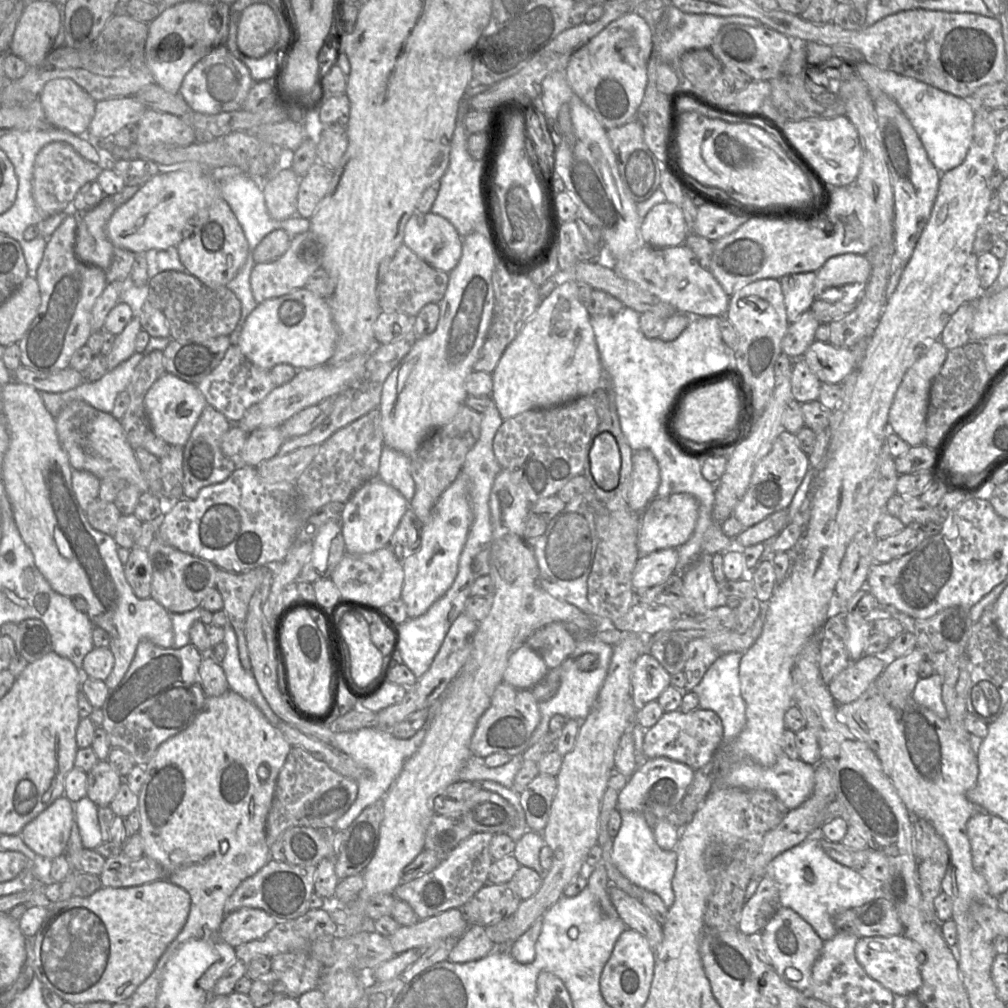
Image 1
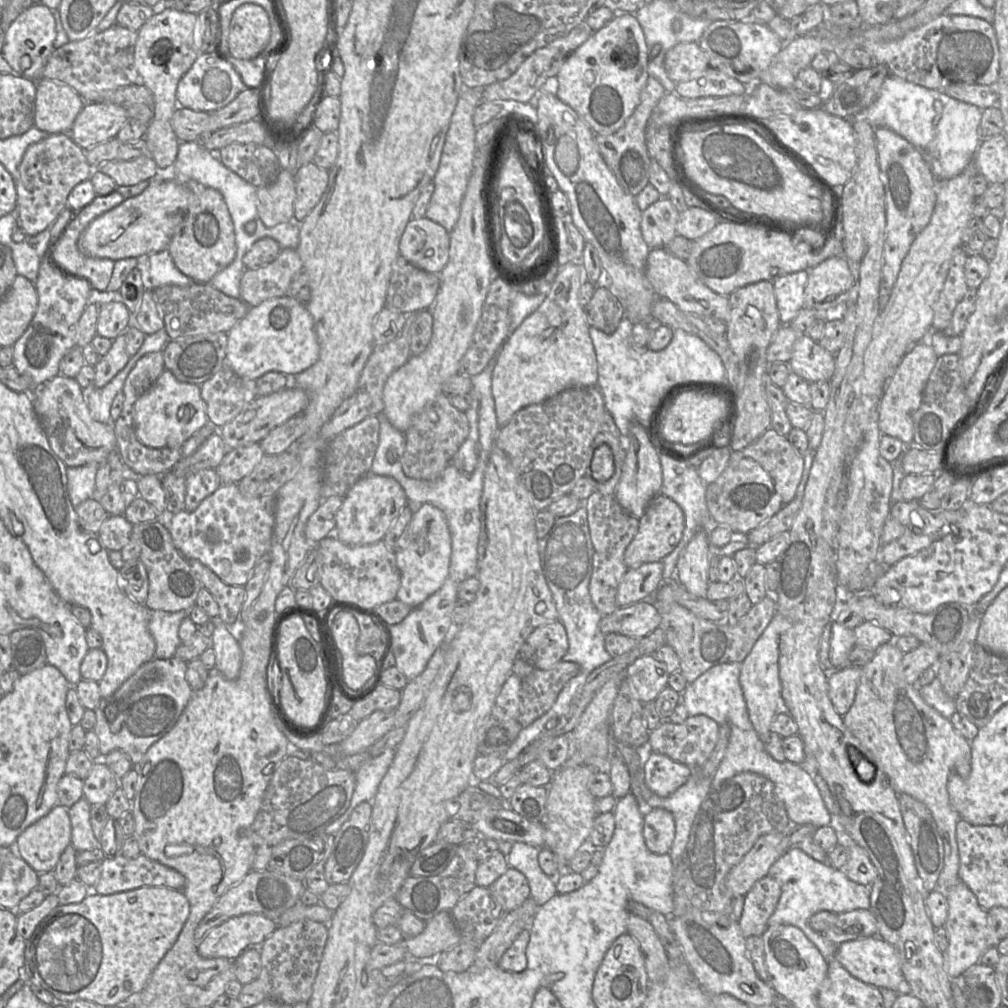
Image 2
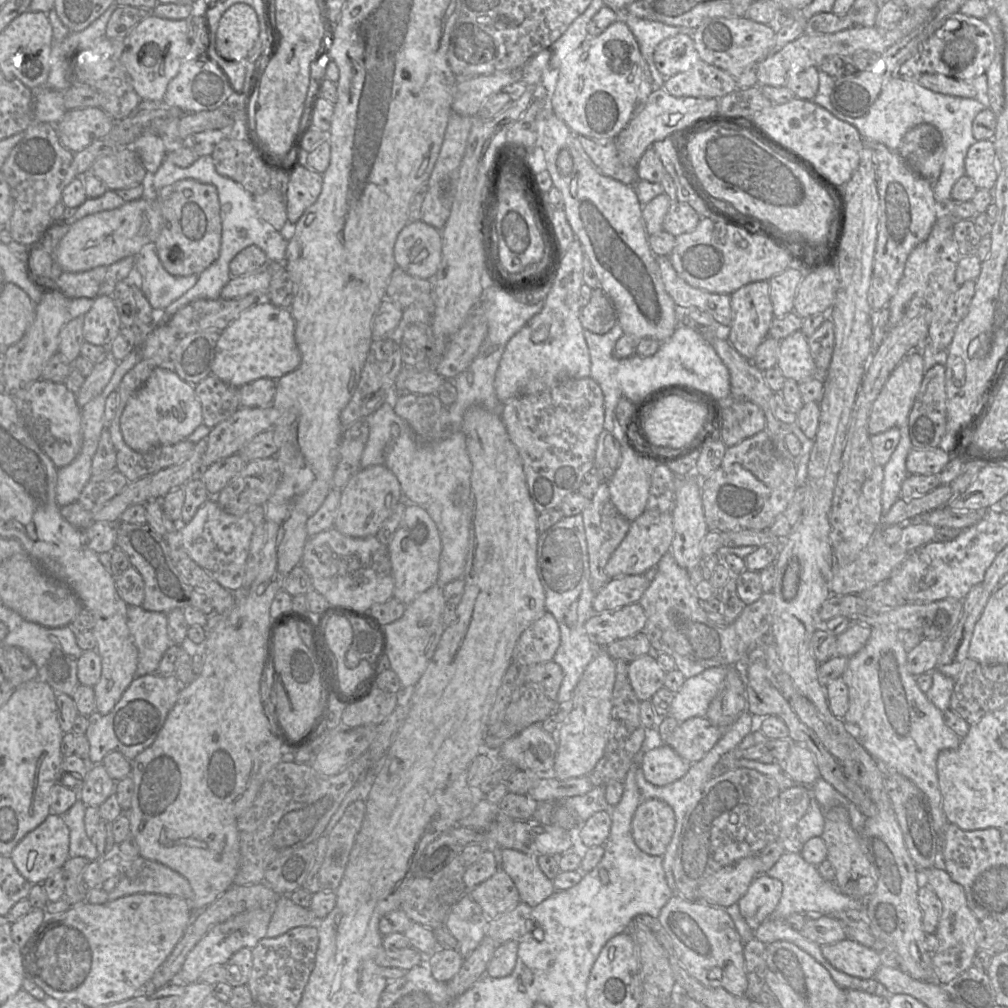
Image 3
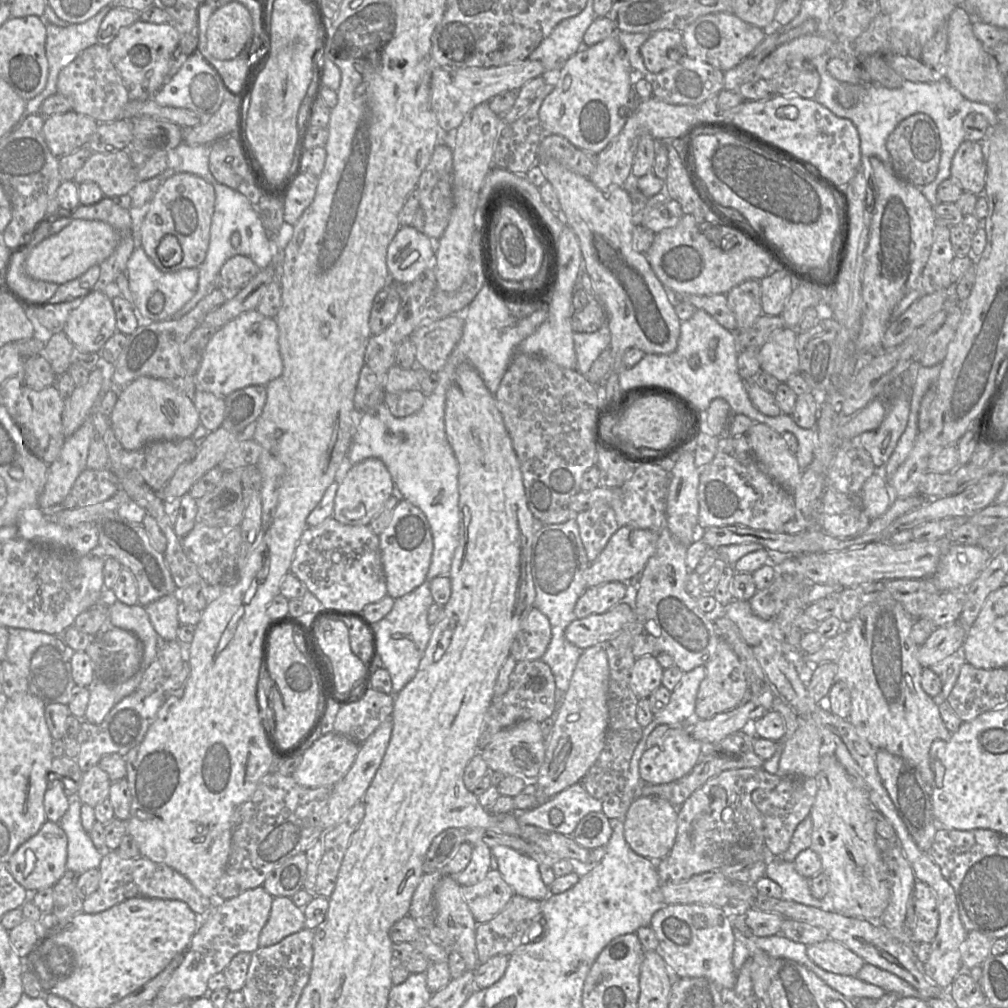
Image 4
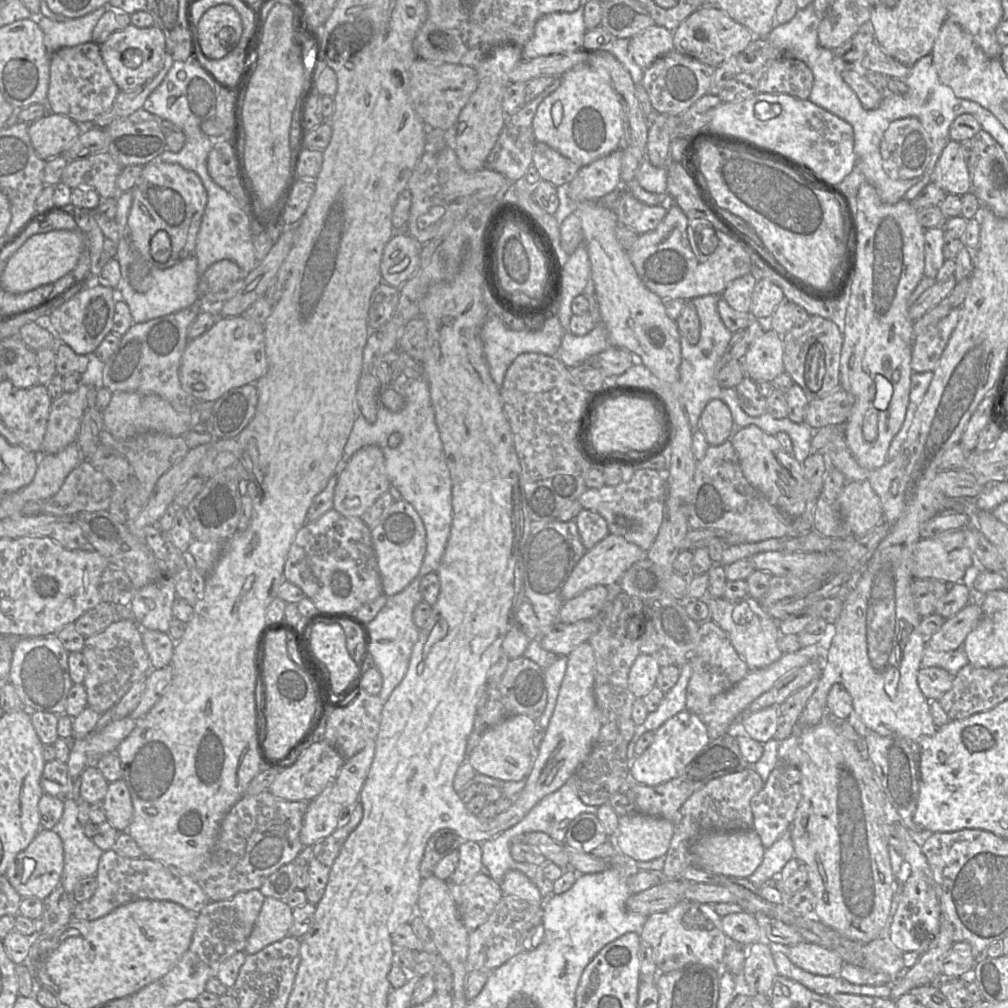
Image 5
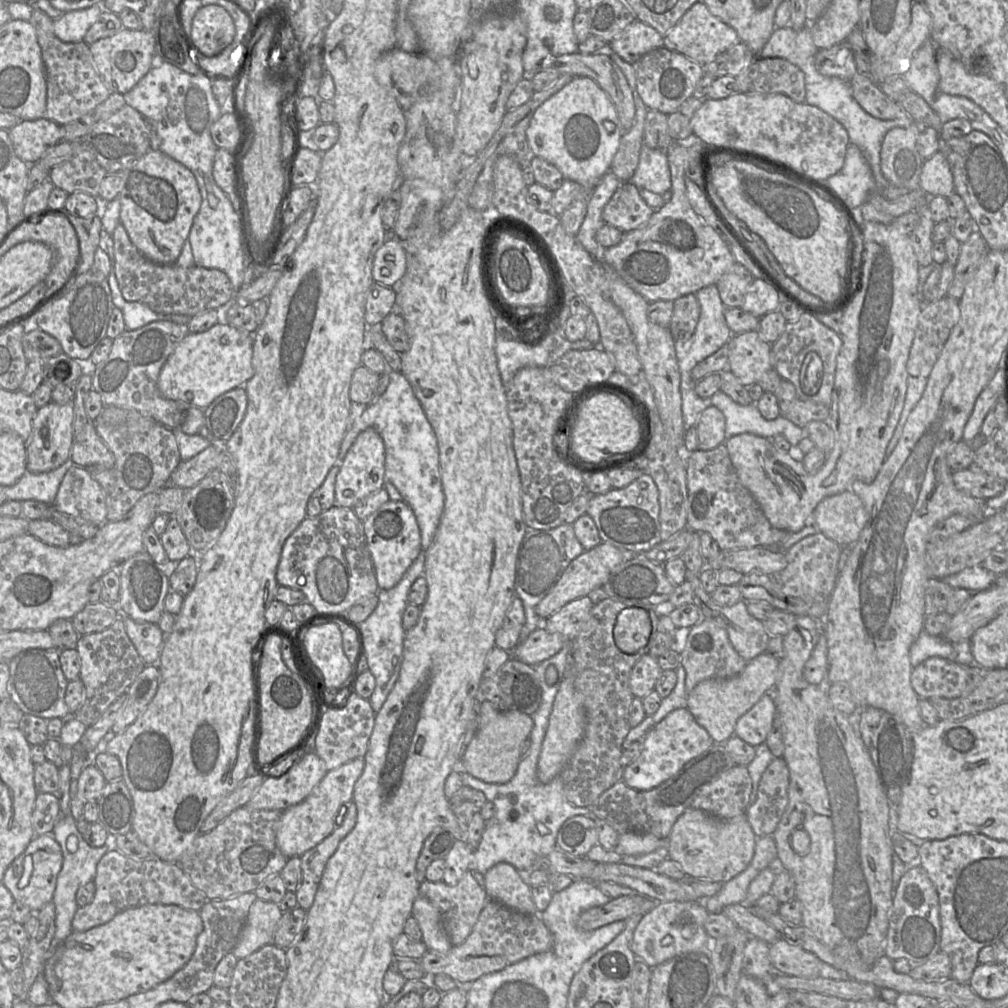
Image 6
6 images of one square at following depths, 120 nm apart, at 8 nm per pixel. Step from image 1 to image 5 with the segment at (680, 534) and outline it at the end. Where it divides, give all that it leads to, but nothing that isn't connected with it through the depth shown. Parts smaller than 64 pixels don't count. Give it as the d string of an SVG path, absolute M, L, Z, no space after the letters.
M609 534L594 548L586 551L584 556L576 564L562 588L561 596L563 601L571 600L594 586L609 586L617 584L634 563L645 557L646 552L636 544L628 542L621 536Z

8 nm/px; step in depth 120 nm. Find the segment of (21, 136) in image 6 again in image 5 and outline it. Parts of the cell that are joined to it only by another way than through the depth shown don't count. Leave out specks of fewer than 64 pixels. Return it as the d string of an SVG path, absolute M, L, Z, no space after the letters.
M47 113L29 124L28 134L37 155L46 161L66 151L83 129L82 125L65 115Z

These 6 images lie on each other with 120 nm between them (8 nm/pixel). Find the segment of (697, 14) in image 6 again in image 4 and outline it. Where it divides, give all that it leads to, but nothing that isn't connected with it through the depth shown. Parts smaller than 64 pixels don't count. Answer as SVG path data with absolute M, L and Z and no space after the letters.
M709 13L697 18L683 31L686 54L726 72L745 59L767 36L764 29L749 24L734 13Z

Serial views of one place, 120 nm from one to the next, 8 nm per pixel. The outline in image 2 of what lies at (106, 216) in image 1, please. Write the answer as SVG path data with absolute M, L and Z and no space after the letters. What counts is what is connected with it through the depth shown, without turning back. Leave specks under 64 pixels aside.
M115 190L105 196L96 195L95 199L90 204L86 205L81 210L76 211L74 216L66 225L62 238L50 246L50 258L57 265L61 273L69 277L80 277L86 279L90 283L92 289L98 291L106 290L112 276L115 261L108 258L90 257L84 254L78 247L78 240L84 230L94 219L117 207L124 200L125 198Z

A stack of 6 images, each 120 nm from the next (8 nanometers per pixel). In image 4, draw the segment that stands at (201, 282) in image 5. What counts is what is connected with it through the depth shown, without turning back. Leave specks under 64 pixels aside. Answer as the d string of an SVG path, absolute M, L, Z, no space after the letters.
M235 255L221 267L217 279L217 288L241 289L259 270L249 257Z

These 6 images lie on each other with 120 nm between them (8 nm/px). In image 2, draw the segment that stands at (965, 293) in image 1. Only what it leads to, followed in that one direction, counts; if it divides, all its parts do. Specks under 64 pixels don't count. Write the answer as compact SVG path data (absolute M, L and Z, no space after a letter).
M961 249L954 251L944 287L934 304L932 329L943 332L950 324L953 311L968 290L965 279L965 263L968 256Z

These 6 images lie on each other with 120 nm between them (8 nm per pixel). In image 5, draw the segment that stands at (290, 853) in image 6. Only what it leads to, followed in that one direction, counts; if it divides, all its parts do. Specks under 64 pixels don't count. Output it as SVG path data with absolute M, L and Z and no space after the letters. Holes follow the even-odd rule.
M375 740L369 741L364 749L345 760L335 780L309 802L300 831L300 840L304 847L313 846L348 822L353 808L359 802L359 794L370 771L375 748ZM343 813L347 815L341 818Z

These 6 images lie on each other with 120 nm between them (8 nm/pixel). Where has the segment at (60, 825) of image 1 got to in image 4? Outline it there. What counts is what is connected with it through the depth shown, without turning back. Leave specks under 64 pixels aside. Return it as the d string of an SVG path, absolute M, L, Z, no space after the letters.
M46 820L41 829L11 856L8 868L14 879L29 892L53 887L66 872L68 840L59 823Z

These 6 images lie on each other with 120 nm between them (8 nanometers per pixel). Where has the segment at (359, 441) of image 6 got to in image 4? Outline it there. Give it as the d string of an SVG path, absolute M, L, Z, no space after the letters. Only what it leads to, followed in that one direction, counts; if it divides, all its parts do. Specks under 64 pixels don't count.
M371 457L352 465L336 492L333 518L346 525L369 525L392 496L393 486L392 477L380 459Z

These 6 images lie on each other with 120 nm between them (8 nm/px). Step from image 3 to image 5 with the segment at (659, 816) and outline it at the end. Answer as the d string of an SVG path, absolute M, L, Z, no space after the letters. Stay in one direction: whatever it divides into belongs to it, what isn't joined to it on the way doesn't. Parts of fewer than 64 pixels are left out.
M633 813L619 818L615 847L636 861L650 861L666 855L673 834L673 822Z

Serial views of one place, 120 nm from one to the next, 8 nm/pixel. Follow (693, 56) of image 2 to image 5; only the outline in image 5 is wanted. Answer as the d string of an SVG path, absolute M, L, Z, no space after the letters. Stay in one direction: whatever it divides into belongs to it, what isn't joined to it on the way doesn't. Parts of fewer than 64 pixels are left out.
M654 24L631 37L628 50L635 63L647 69L658 58L674 51L673 32Z

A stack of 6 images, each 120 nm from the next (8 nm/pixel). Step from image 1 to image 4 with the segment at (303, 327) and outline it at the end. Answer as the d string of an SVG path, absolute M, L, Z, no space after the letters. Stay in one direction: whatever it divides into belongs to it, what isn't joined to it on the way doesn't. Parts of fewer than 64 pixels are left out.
M256 309L241 313L219 328L208 342L194 376L196 391L225 397L248 386L266 386L283 373L278 337L275 319L263 316Z

